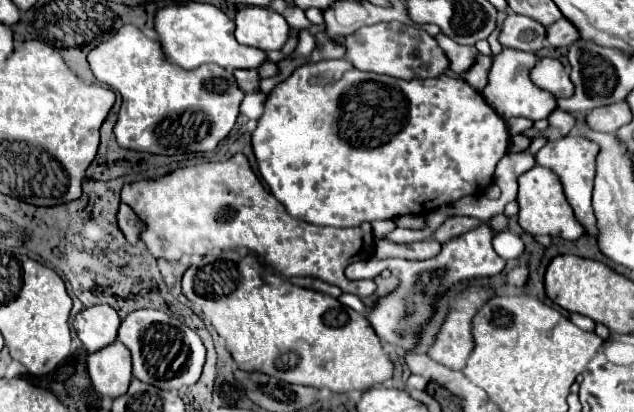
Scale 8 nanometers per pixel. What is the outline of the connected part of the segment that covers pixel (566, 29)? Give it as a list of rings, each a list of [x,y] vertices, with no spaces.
[[[561,18],[561,20],[557,20],[555,24],[551,24],[551,26],[547,28],[547,44],[549,44],[549,46],[555,46],[555,48],[565,46],[565,48],[567,48],[567,46],[573,44],[577,38],[579,38],[579,30],[577,30],[575,24],[569,22],[567,18]]]

